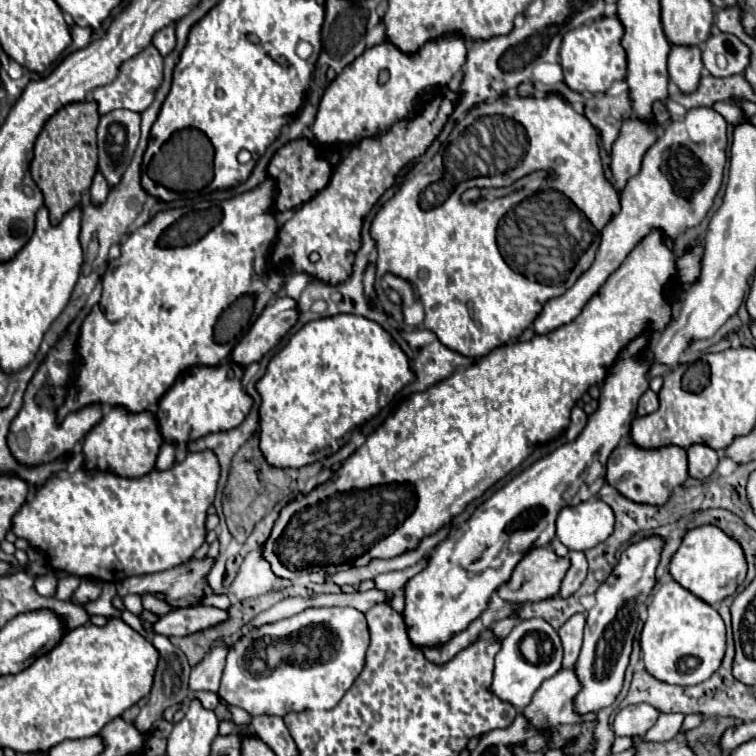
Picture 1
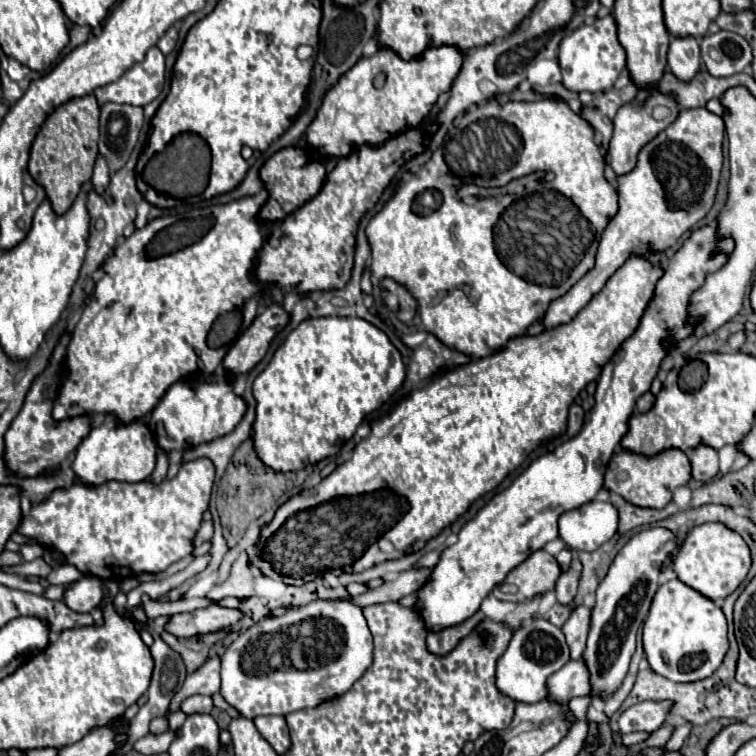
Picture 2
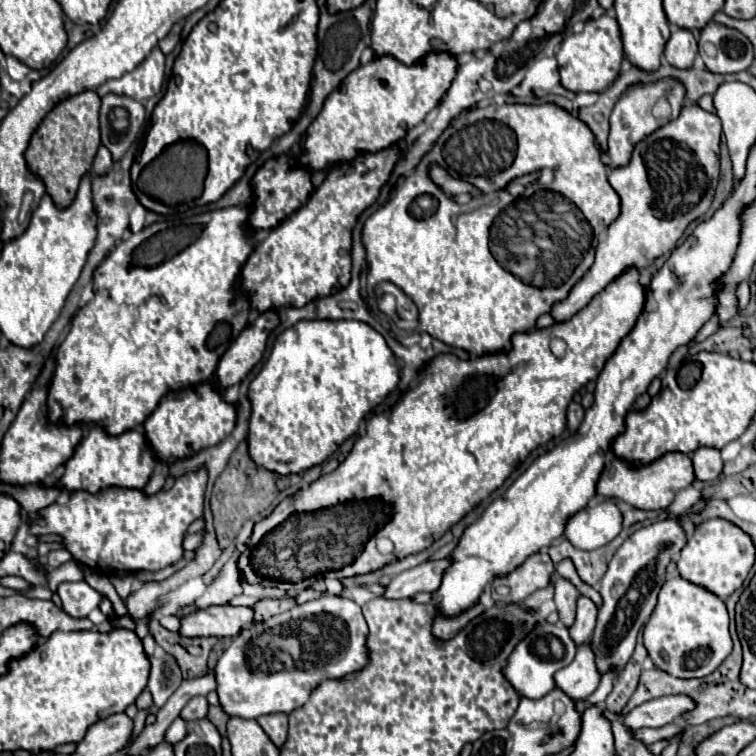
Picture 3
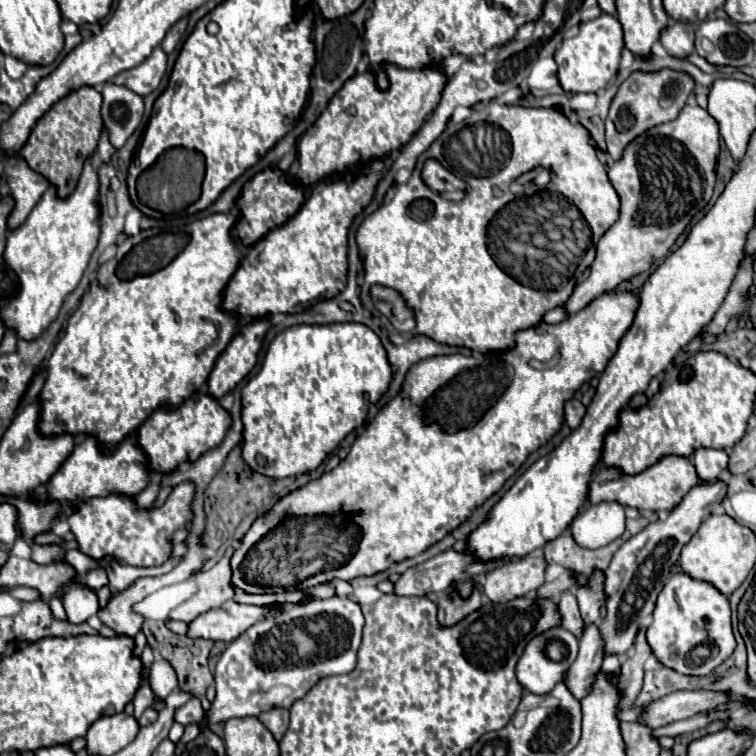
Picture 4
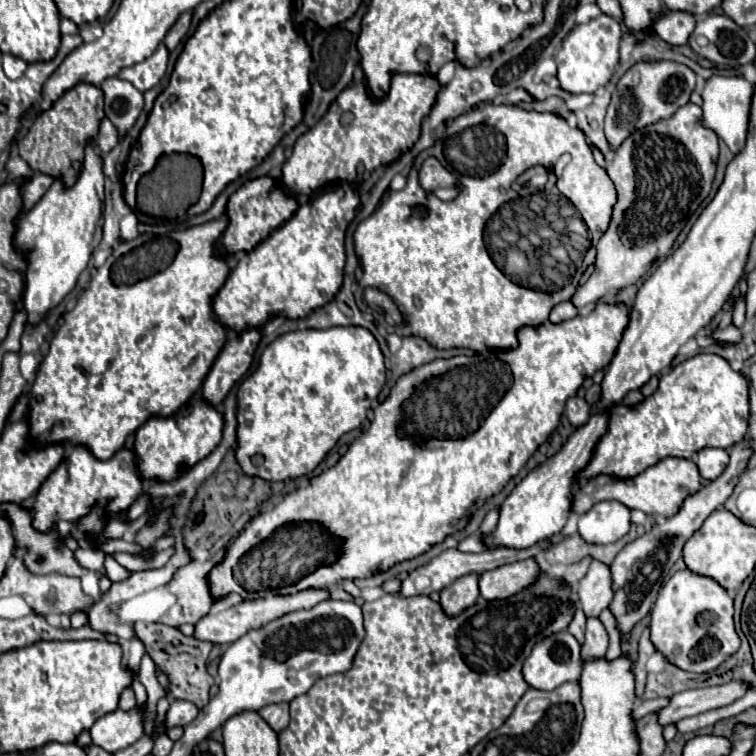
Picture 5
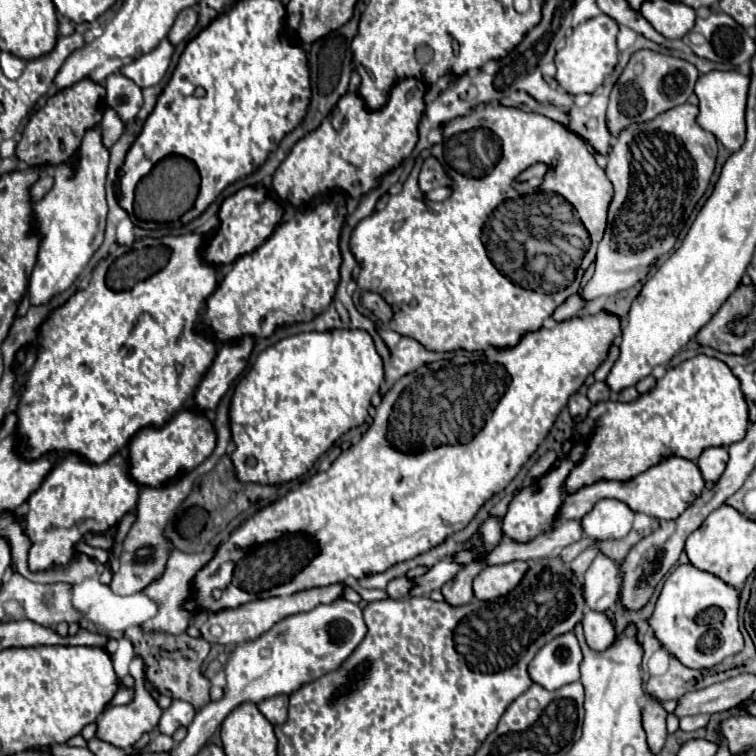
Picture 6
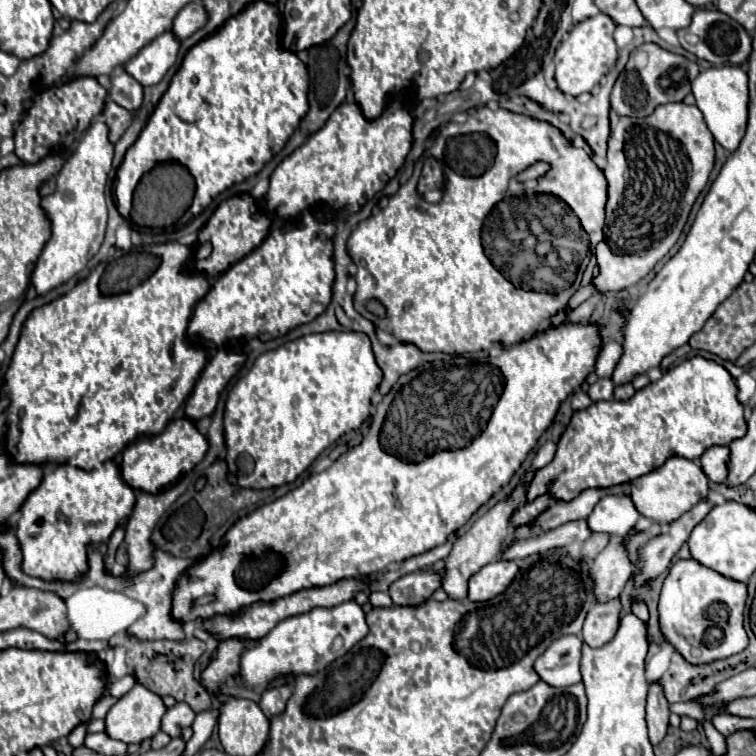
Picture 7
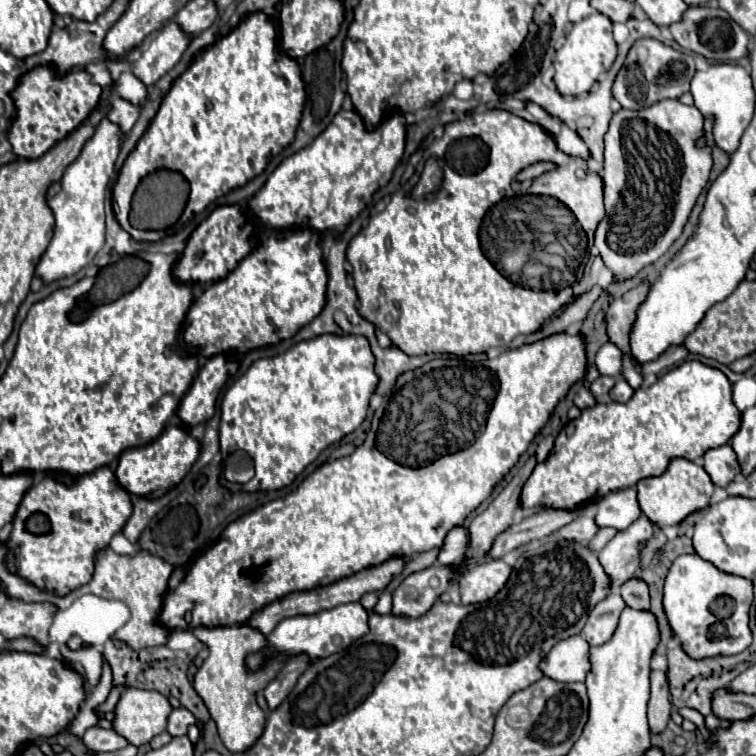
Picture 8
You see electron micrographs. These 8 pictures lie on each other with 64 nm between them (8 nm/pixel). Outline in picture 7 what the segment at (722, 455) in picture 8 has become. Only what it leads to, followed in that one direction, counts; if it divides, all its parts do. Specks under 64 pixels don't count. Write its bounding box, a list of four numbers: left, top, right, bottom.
[700,446,730,484]

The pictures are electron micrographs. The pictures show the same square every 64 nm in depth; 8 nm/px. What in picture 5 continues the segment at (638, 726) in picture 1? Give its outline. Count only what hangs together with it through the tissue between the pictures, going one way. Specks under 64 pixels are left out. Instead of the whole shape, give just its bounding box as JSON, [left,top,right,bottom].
[658,682,748,726]

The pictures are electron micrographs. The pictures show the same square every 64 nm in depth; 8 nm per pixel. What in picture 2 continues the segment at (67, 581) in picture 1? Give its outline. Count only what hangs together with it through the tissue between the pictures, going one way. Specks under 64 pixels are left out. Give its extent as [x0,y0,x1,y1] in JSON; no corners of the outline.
[43,581,70,601]

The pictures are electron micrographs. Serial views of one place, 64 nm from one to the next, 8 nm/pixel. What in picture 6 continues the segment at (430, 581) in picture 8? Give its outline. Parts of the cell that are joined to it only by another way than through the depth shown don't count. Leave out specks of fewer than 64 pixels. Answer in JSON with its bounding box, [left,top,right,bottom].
[386,576,412,600]

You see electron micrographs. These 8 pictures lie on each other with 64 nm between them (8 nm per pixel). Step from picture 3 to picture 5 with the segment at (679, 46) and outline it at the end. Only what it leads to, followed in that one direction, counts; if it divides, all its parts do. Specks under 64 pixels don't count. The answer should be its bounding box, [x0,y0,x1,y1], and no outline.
[654,8,694,44]

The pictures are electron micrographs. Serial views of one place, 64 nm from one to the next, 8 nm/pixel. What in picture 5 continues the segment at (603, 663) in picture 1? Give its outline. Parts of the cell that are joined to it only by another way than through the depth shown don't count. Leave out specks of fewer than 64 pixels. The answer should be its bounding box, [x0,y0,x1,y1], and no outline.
[610,438,754,636]

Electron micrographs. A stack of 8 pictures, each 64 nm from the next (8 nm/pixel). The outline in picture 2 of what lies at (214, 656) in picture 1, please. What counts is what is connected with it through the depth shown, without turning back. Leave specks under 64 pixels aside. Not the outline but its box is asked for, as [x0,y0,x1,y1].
[166,658,220,718]

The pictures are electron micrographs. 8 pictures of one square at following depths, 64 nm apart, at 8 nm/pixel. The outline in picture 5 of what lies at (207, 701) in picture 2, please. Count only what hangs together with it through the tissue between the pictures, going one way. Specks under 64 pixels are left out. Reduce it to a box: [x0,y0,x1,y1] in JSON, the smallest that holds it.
[164,700,198,730]

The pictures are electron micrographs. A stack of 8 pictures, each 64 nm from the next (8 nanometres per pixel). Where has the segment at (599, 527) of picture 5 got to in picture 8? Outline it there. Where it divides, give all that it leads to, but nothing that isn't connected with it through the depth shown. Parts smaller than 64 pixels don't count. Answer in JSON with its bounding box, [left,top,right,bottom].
[596,488,642,530]

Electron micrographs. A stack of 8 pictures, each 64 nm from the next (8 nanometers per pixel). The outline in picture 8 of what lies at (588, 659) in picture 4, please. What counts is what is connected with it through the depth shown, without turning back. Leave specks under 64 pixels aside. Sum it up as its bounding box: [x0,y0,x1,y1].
[582,590,624,646]

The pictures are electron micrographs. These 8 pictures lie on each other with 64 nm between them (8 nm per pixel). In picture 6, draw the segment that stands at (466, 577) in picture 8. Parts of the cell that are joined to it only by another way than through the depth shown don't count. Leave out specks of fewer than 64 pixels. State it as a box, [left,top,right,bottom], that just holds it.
[472,562,528,600]

